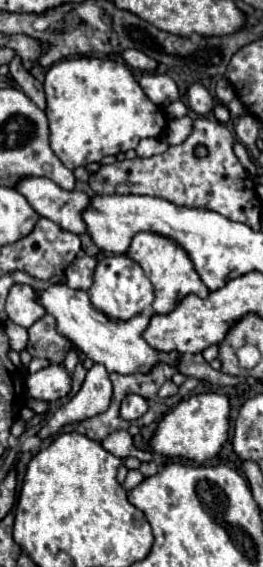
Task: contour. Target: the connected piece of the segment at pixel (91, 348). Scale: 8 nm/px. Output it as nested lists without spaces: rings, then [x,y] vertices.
[[[50,285],[46,291],[38,293],[38,301],[42,307],[56,319],[58,331],[68,337],[74,345],[78,345],[94,363],[100,363],[106,367],[108,373],[120,373],[120,375],[132,375],[132,373],[150,373],[154,365],[166,363],[166,365],[178,365],[180,353],[178,351],[158,351],[150,347],[142,333],[146,331],[150,317],[146,313],[138,313],[130,321],[110,321],[106,315],[96,311],[90,303],[90,297],[86,291],[70,289],[68,285]]]

